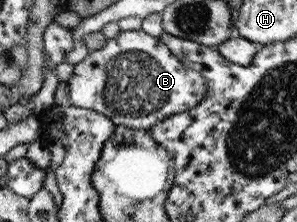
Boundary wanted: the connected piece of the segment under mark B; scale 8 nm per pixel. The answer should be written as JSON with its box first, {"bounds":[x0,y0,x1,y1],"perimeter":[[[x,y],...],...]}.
{"bounds":[66,30,204,131],"perimeter":[[[141,30],[119,31],[114,37],[108,37],[103,47],[89,51],[81,62],[73,65],[72,72],[66,82],[68,104],[96,111],[113,122],[114,127],[149,131],[169,116],[191,110],[204,97],[204,79],[195,70],[183,66],[159,38]]]}

